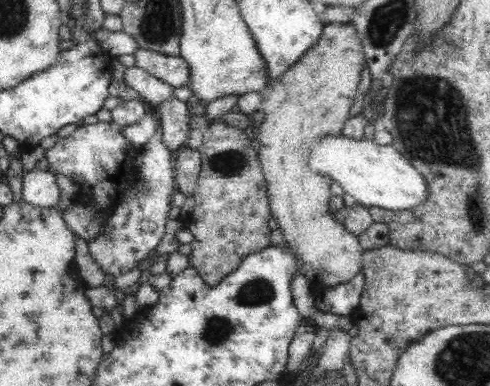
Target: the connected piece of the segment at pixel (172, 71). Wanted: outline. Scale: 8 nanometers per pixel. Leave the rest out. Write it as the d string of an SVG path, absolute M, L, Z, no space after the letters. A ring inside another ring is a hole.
M137 49L133 57L135 57L135 67L157 77L171 89L183 87L189 81L189 67L181 57L169 57L149 49Z

